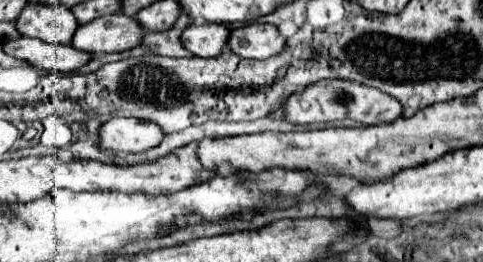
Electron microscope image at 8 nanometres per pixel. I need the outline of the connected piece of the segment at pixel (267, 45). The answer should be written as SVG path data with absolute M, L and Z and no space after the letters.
M250 23L230 31L228 47L244 59L268 59L284 49L286 41L274 25Z

